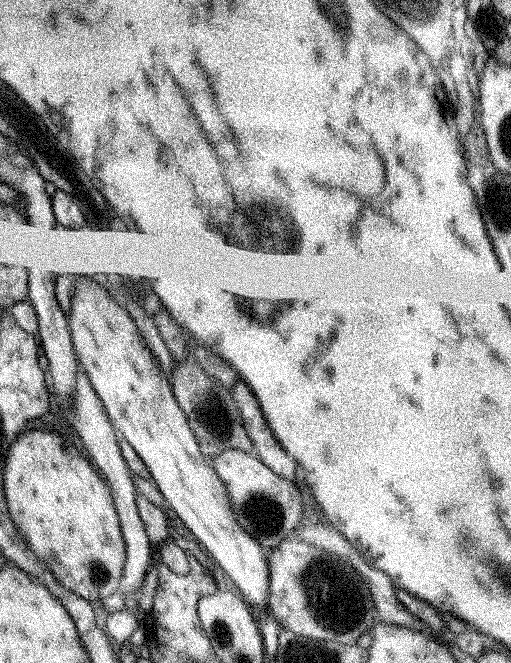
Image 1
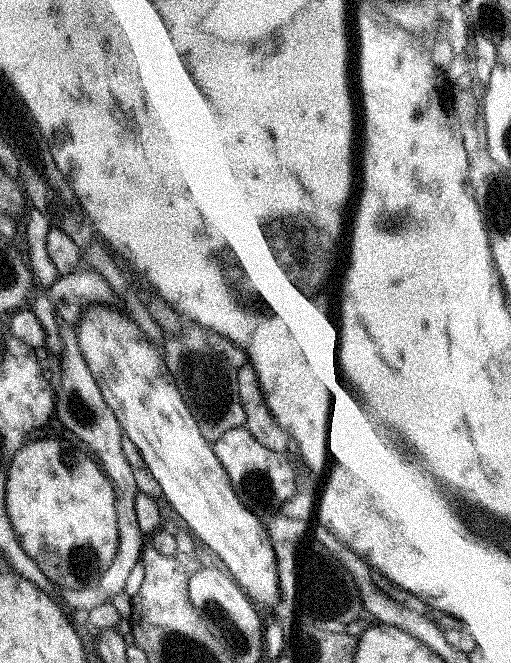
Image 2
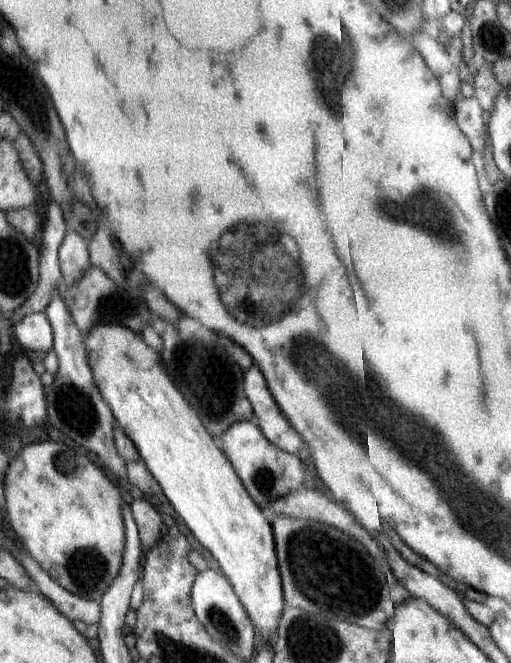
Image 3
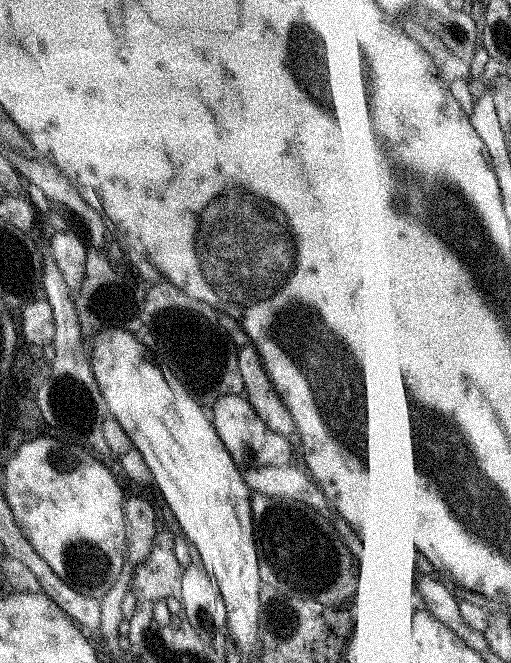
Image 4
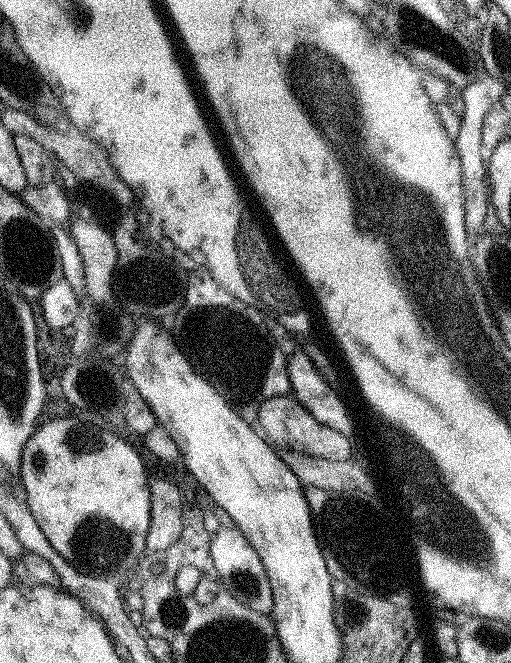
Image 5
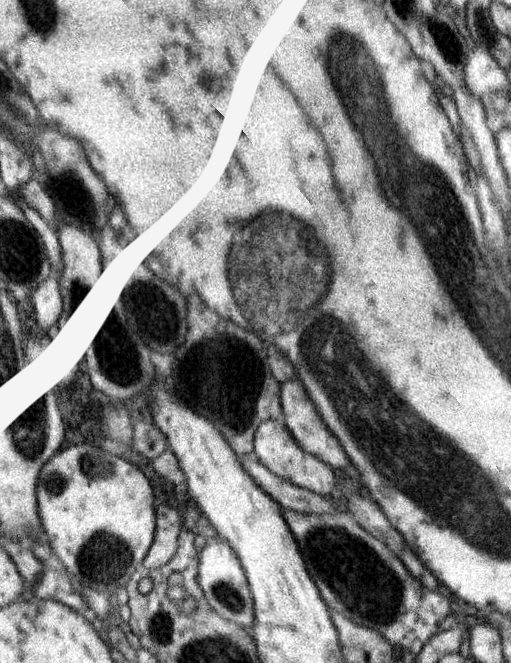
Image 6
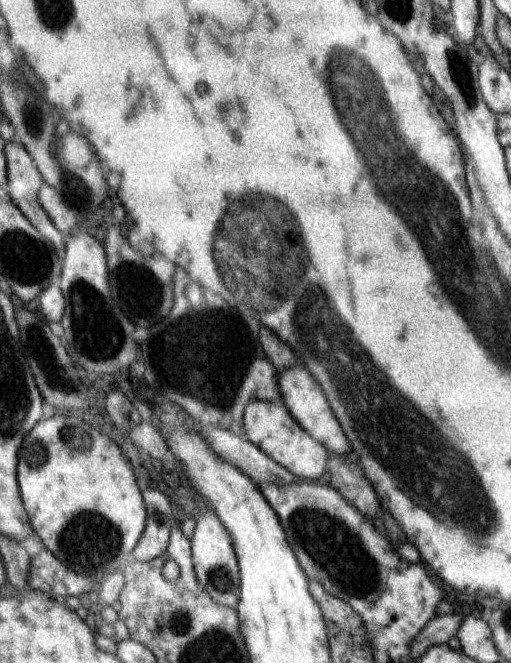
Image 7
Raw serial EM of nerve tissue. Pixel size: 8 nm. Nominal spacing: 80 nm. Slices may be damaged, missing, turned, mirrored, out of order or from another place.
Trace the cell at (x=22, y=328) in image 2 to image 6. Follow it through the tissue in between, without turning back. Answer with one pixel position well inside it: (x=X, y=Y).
(x=48, y=302)

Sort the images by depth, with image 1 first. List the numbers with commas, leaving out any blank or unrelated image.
1, 2, 3, 4, 5, 6, 7

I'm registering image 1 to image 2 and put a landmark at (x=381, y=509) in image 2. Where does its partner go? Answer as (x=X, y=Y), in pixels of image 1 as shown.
(x=412, y=522)

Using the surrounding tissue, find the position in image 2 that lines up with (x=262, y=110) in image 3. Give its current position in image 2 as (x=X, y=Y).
(x=307, y=86)

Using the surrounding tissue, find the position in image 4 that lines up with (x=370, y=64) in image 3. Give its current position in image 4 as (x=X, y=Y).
(x=378, y=70)

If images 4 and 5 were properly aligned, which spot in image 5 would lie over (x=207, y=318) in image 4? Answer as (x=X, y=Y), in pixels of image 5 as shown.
(x=247, y=323)

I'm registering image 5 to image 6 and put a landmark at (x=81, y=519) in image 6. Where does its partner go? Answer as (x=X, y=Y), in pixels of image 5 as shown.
(x=72, y=497)

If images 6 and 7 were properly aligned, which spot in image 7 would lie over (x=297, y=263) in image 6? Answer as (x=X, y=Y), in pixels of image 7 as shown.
(x=276, y=242)

